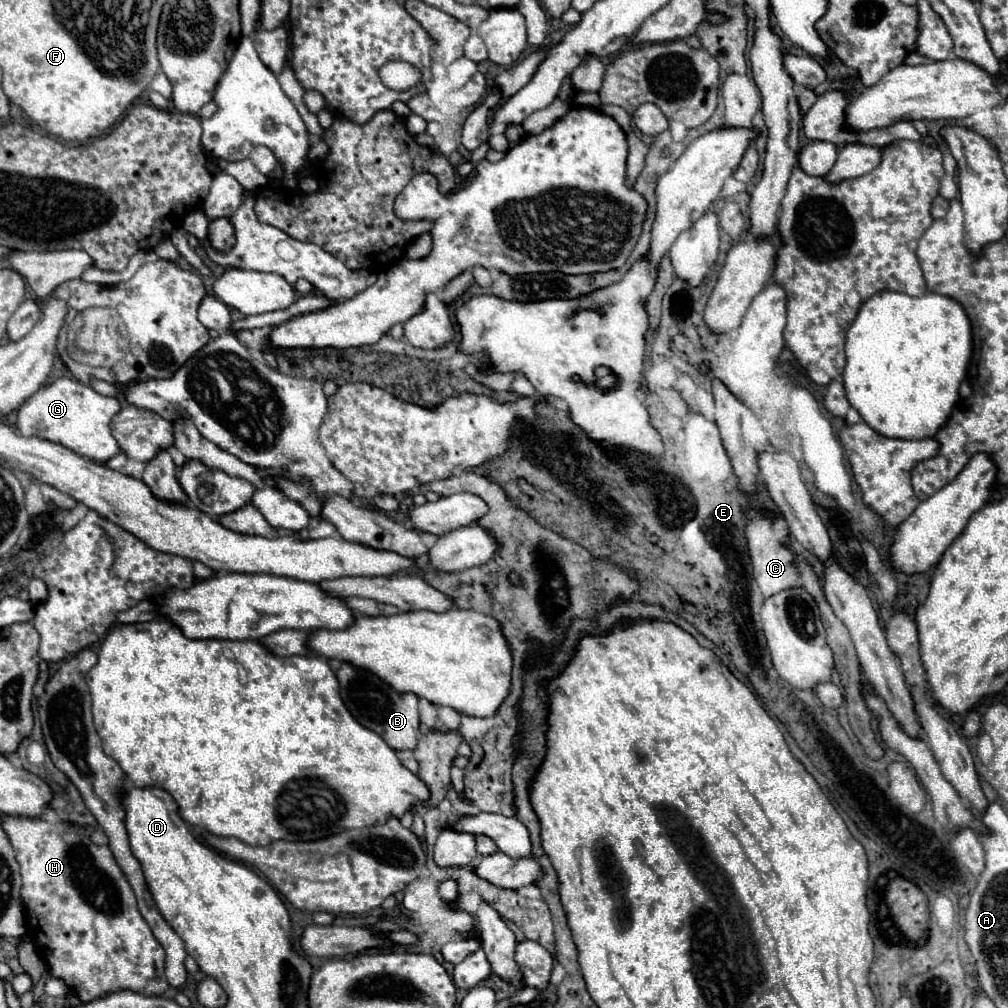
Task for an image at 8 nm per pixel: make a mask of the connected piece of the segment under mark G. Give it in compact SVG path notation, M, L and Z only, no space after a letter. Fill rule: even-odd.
M60 377L54 383L48 383L40 391L36 391L26 403L20 405L18 409L18 429L22 435L28 437L42 437L54 443L60 443L74 453L88 457L98 463L106 463L114 455L120 453L118 441L110 433L110 419L122 409L122 403L116 397L106 397L92 387Z

